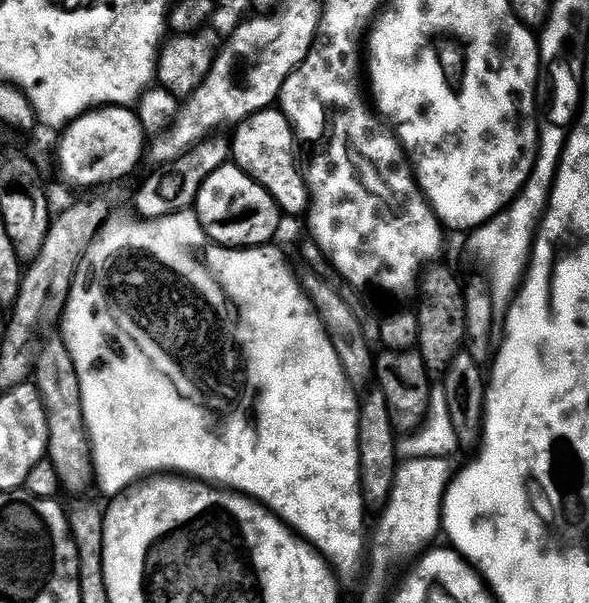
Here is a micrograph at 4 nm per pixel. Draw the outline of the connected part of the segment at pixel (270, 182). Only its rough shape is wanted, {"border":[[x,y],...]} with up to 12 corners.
{"border":[[277,107],[231,133],[232,160],[282,214],[304,214],[310,182],[299,141]]}

